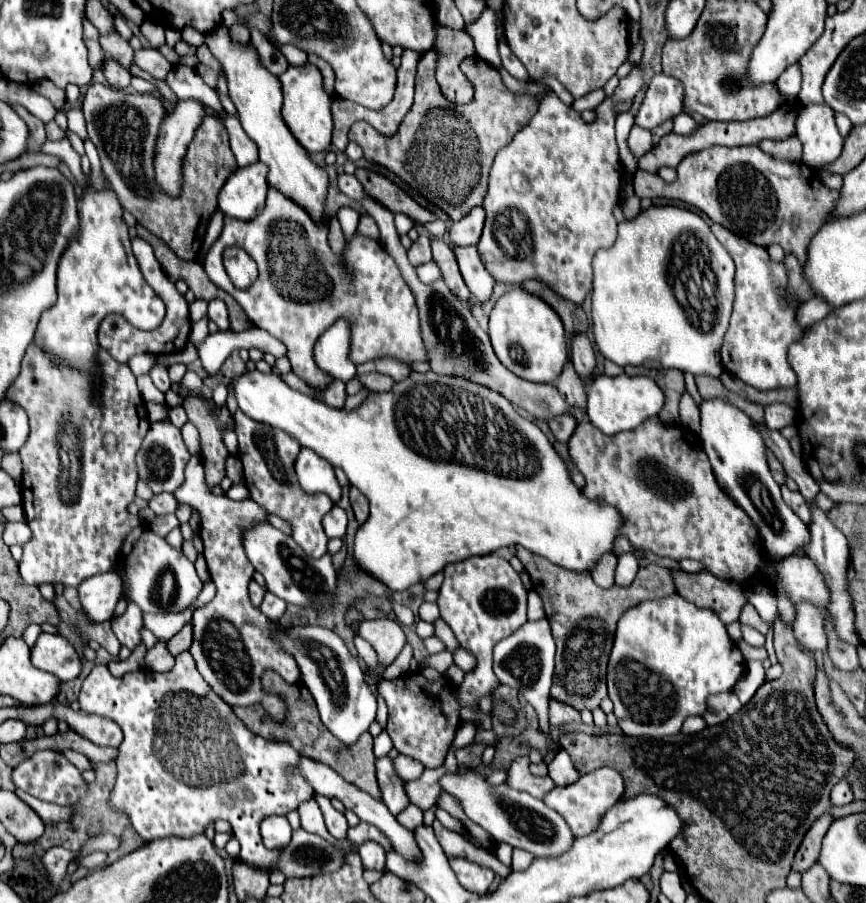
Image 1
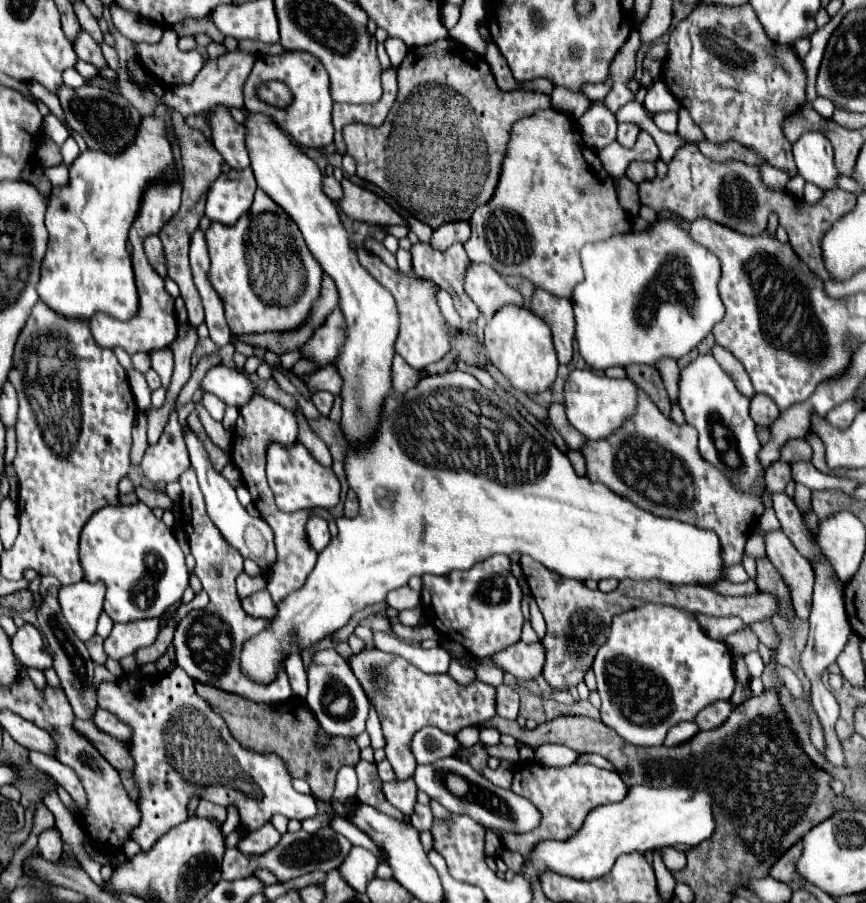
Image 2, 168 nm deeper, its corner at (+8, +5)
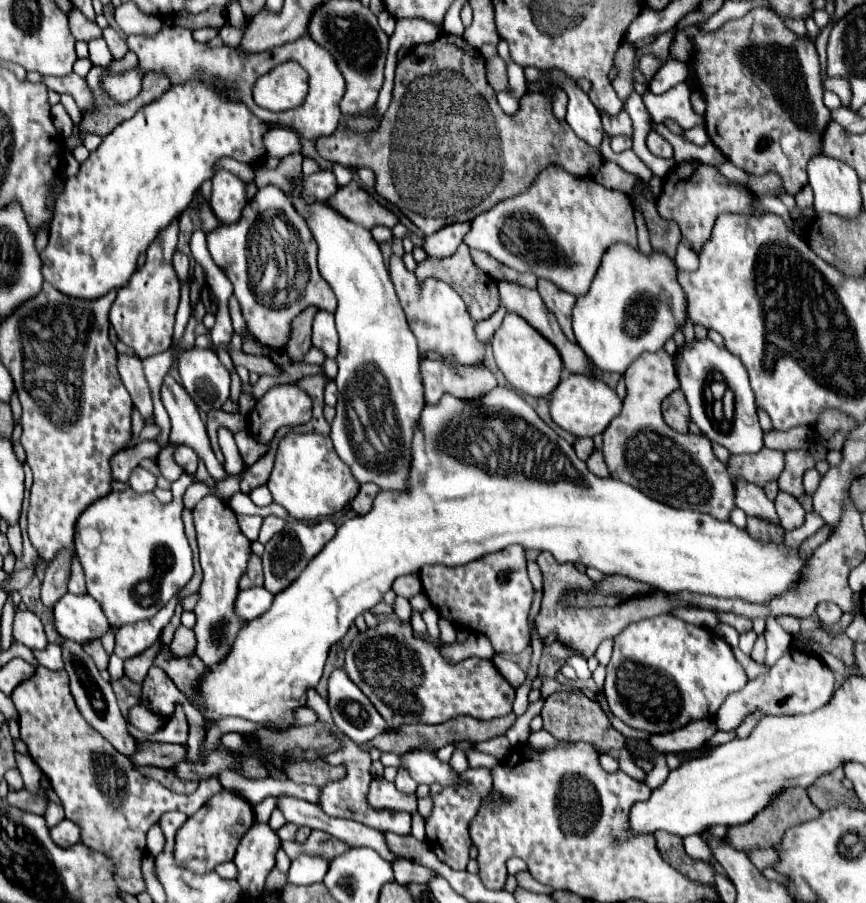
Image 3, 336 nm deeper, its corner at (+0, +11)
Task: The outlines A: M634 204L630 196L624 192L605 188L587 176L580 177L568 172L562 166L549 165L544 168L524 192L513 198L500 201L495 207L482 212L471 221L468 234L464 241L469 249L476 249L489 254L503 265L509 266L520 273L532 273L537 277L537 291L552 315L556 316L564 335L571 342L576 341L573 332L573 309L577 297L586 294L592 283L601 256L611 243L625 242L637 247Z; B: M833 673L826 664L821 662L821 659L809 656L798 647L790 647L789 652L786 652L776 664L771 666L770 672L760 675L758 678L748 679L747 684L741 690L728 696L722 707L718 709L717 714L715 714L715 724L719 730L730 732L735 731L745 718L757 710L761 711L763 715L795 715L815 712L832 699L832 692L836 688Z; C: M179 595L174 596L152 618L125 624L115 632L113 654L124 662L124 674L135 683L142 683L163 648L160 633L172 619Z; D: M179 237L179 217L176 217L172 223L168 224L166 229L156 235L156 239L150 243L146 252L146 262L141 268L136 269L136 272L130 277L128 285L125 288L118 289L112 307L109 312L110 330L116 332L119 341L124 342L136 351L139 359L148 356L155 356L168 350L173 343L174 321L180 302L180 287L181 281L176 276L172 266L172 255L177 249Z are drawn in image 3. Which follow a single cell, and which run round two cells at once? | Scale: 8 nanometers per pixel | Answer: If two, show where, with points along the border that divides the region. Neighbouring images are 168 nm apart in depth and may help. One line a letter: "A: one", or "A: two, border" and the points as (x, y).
A: two, border (537, 279), (548, 279), (577, 296)
B: one
C: two, border (159, 639), (141, 651), (123, 661)
D: one

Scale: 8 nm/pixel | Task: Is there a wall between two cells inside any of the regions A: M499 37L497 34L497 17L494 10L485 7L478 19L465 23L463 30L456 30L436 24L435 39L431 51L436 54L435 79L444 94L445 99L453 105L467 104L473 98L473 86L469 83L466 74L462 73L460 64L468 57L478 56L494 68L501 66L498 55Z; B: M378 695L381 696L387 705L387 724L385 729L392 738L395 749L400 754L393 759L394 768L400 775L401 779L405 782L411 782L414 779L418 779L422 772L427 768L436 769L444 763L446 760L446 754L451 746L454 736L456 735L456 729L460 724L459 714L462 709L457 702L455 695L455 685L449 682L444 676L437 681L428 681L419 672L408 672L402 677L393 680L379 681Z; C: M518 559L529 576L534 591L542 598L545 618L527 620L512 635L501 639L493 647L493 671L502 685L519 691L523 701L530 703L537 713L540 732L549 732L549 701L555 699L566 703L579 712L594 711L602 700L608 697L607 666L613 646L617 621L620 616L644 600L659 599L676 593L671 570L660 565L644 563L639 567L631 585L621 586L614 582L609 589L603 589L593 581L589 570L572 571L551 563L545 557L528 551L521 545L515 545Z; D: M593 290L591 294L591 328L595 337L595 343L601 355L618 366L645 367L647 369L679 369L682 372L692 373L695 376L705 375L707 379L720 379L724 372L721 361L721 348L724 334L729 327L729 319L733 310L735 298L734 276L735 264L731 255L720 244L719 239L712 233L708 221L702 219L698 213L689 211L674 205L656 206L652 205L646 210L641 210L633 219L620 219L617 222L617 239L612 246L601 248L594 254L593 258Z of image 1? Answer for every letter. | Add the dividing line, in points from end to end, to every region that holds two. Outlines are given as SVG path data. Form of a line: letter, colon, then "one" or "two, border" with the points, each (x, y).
A: two, border (462, 30), (471, 37), (476, 55)
B: two, border (400, 754), (411, 756), (427, 767)
C: two, border (544, 618), (547, 620), (556, 647), (554, 669), (549, 690), (551, 698)
D: one

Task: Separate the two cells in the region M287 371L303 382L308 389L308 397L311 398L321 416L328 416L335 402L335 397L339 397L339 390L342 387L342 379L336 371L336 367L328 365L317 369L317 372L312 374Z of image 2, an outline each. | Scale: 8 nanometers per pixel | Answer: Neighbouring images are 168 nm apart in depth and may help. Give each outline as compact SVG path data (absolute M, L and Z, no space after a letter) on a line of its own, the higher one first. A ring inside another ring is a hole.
M333 365L325 366L324 368L317 369L317 372L312 374L293 373L291 370L287 370L296 376L300 382L303 382L304 386L308 389L308 397L312 397L313 393L319 391L331 392L334 397L339 397L339 390L342 387L342 379L336 371L336 367Z
M319 391L313 393L311 400L314 403L314 406L316 406L318 409L318 412L323 417L328 416L328 413L330 413L332 405L335 402L335 397L331 392Z

